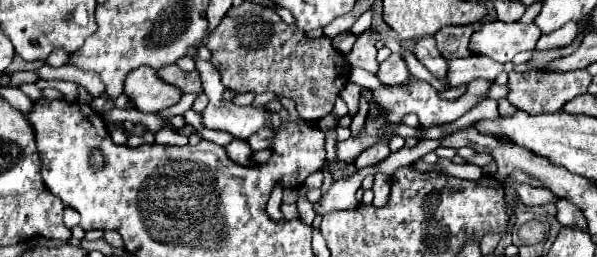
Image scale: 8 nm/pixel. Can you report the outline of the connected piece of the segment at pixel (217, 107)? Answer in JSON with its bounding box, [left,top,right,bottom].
[187,48,273,138]

